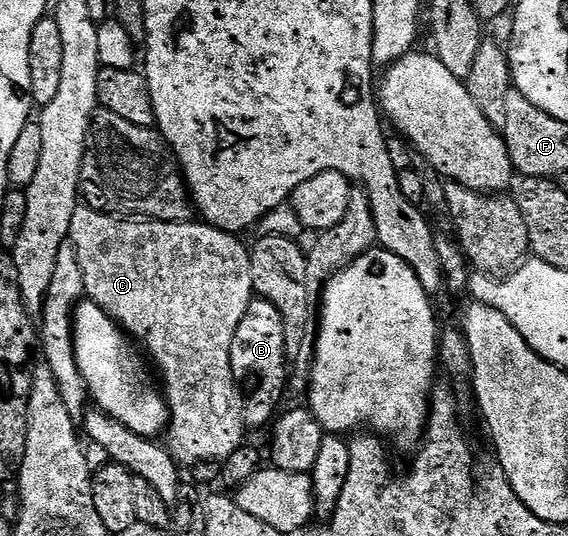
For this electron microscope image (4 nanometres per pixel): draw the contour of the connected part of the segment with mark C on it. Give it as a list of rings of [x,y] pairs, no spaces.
[[[87,205],[77,206],[68,237],[78,253],[78,265],[82,265],[85,296],[131,336],[160,370],[170,420],[166,446],[172,456],[184,465],[216,463],[230,457],[234,449],[245,446],[245,396],[236,388],[238,380],[230,365],[230,344],[234,342],[238,321],[242,321],[254,298],[249,248],[243,247],[233,232],[219,231],[211,223],[133,221],[128,217],[105,215]]]

